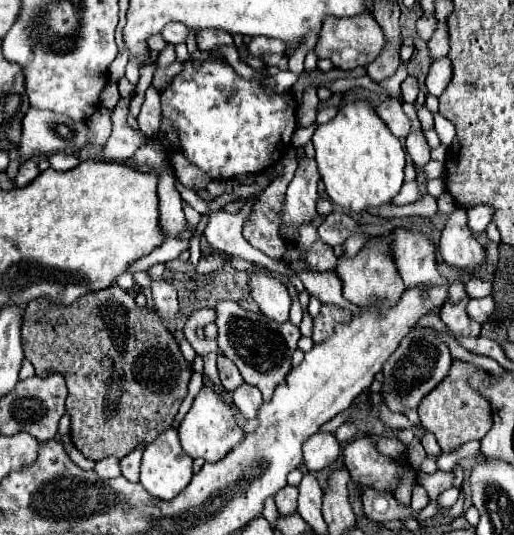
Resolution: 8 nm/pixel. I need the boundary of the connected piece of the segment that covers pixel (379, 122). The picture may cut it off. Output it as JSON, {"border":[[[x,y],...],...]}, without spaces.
{"border":[[[357,99],[345,103],[329,123],[315,129],[313,145],[325,191],[333,203],[359,213],[367,207],[389,203],[399,193],[403,185],[405,151],[389,127],[383,125],[383,119],[375,115],[375,107],[369,101]]]}

